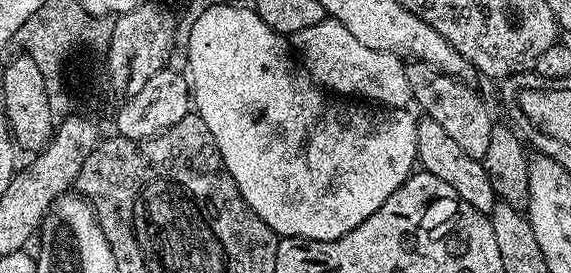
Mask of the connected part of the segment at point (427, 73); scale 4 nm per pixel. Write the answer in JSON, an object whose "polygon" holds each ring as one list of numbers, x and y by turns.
{"polygon":[[409,61,405,66,407,79,411,83,411,91,419,95,419,101,425,104,424,112,435,119,467,151,467,155,483,159,487,155,487,147,491,145,491,131,495,124,495,118,489,114,485,101,473,89,465,89,466,82,459,77,453,77,449,73,439,71,435,67,422,61]]}

